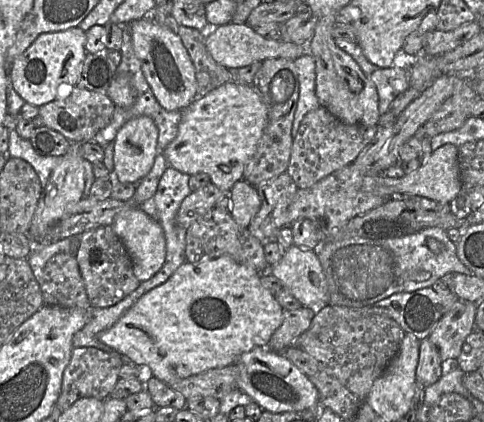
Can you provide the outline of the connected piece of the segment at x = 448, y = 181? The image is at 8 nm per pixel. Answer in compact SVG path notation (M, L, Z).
M445 144L432 152L426 164L401 178L390 178L384 175L373 176L378 184L390 187L391 197L397 195L417 195L431 200L449 203L462 190L459 172L459 150L453 144Z

